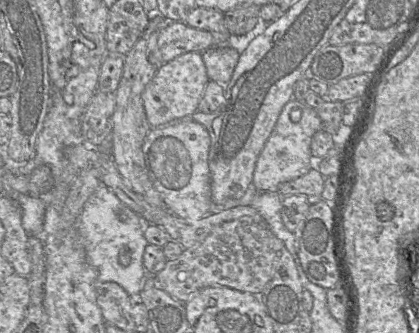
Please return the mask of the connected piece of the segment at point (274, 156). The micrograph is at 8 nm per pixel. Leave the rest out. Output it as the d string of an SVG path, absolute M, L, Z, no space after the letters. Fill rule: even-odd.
M294 98L286 103L257 159L253 174L253 184L256 190L258 192L277 191L282 182L308 173L312 169L310 143L314 134L322 129L322 121L315 109ZM293 109L301 110L302 116L299 122L294 123L290 118Z

